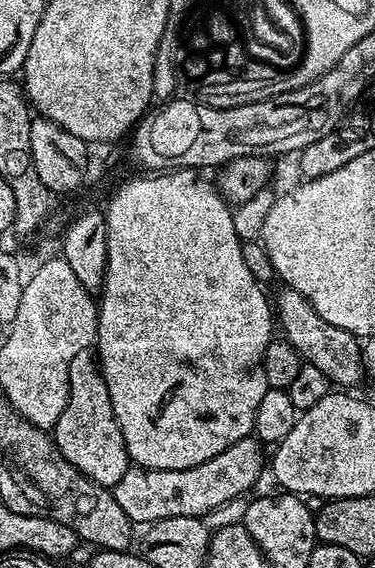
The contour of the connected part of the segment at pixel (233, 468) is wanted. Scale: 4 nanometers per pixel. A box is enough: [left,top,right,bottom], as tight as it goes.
[112,435,262,526]

